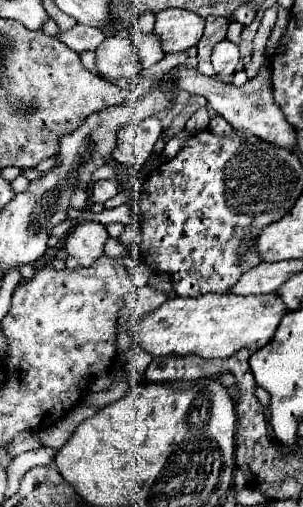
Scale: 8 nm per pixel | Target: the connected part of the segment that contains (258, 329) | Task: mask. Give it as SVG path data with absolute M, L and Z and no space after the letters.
M206 294L198 298L168 298L156 312L130 322L130 334L152 356L198 354L202 358L228 358L240 348L256 352L268 344L286 314L282 298L276 294L238 296Z

